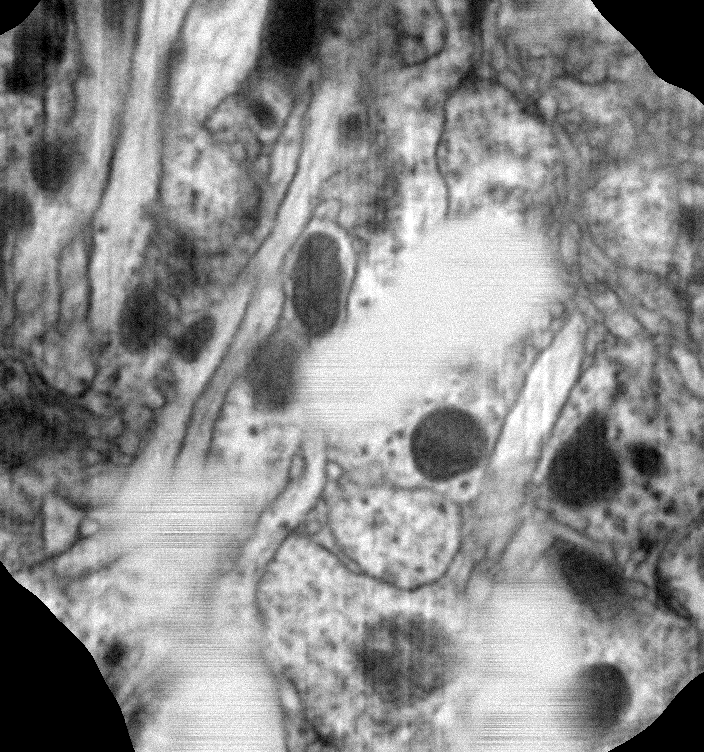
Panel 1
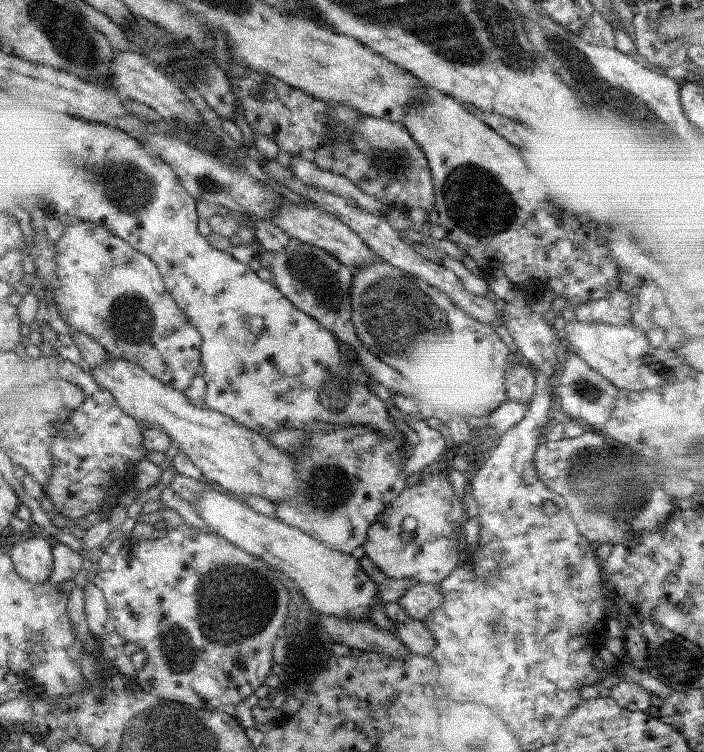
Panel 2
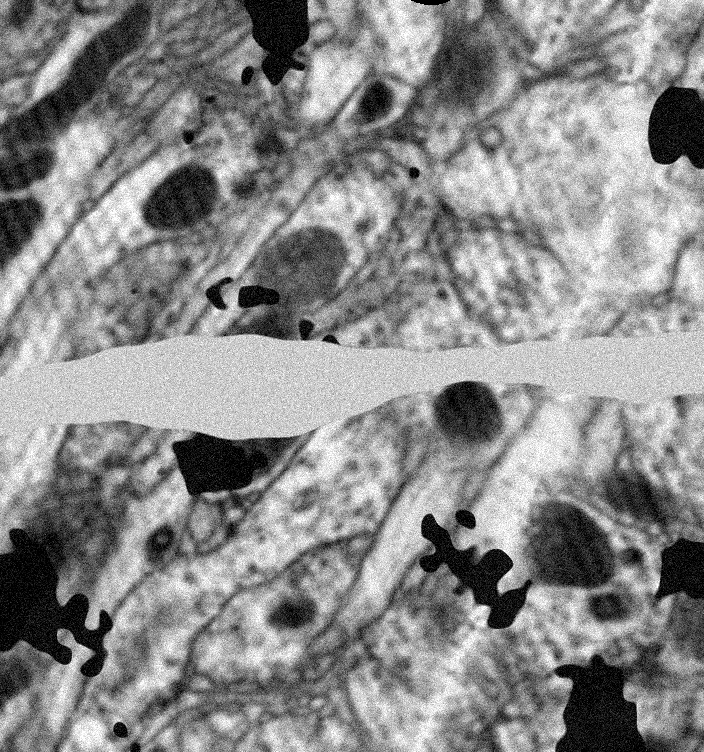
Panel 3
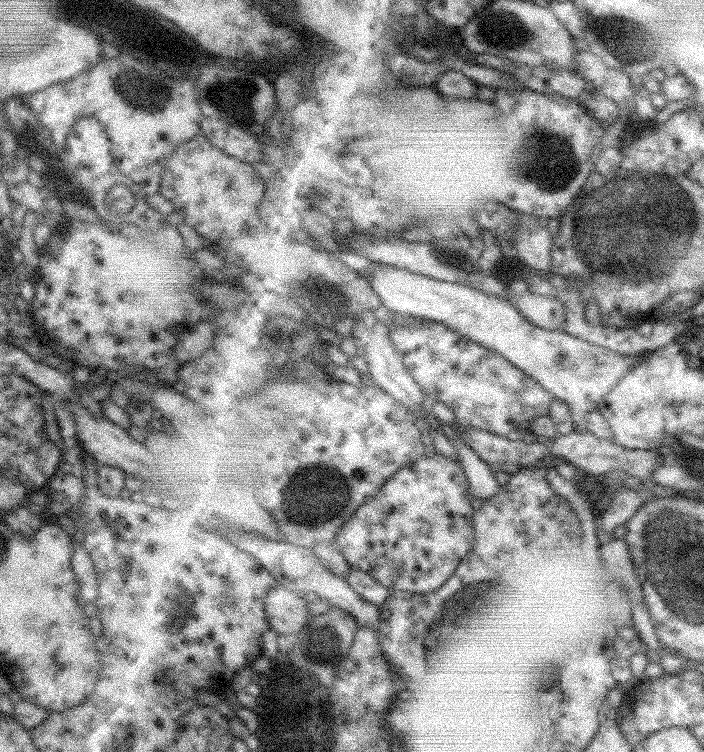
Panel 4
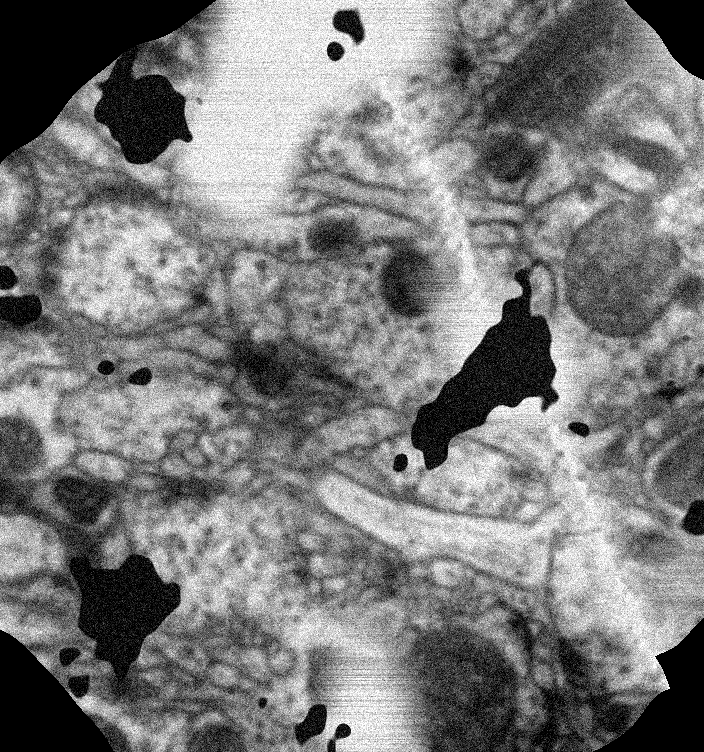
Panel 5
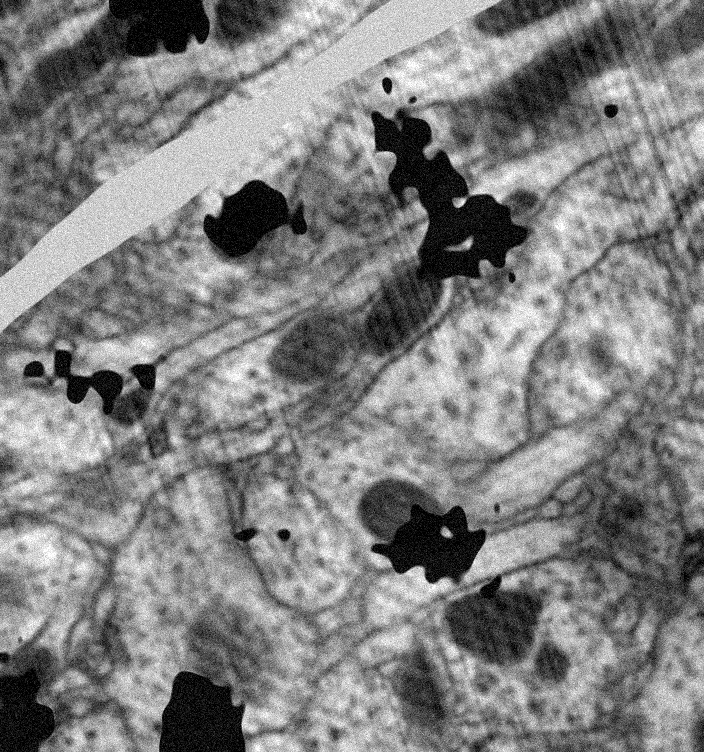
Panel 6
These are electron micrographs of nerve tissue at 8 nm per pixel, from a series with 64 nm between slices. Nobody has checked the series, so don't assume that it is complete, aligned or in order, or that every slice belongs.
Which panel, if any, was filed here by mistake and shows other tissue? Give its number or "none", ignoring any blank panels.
none

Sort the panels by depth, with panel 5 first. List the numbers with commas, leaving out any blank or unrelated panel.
5, 4, 1, 6, 3, 2

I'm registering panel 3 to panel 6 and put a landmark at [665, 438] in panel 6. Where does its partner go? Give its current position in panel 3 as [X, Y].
[365, 669]

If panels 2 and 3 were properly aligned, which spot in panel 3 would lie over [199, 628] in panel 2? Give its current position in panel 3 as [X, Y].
[597, 585]

